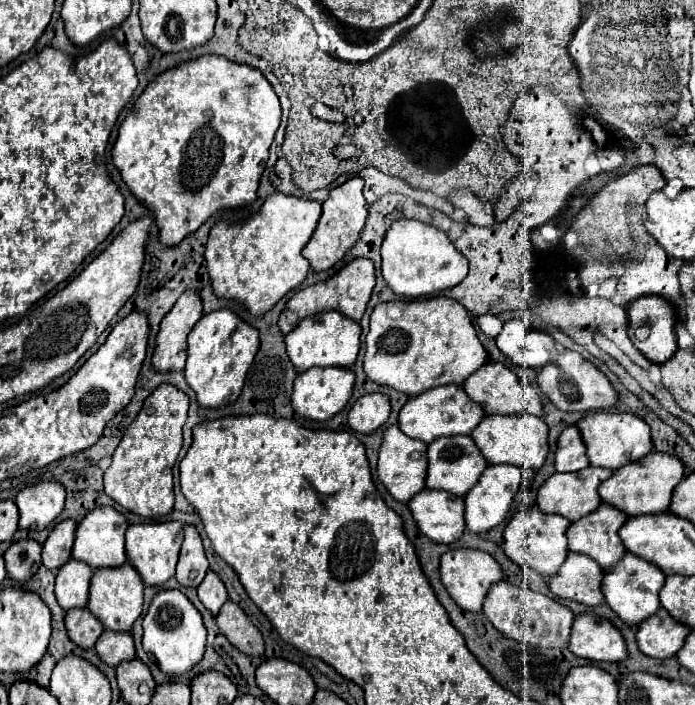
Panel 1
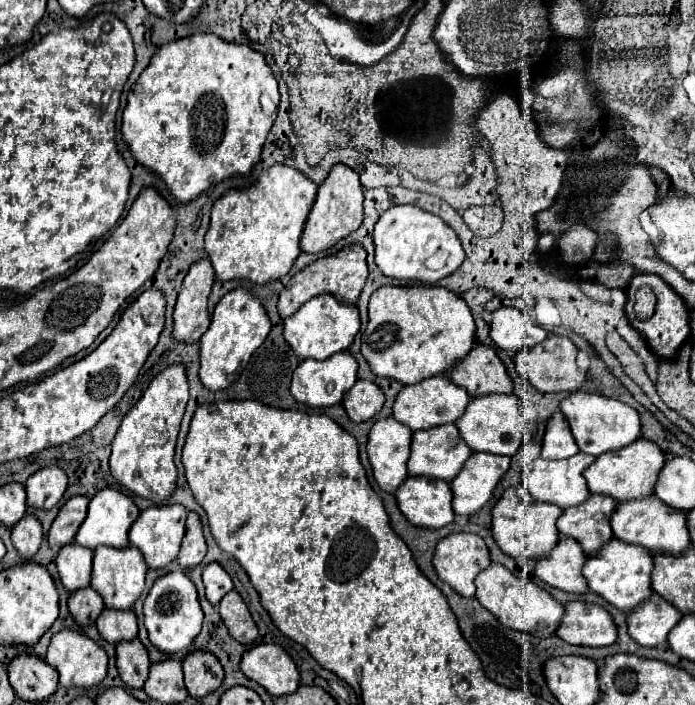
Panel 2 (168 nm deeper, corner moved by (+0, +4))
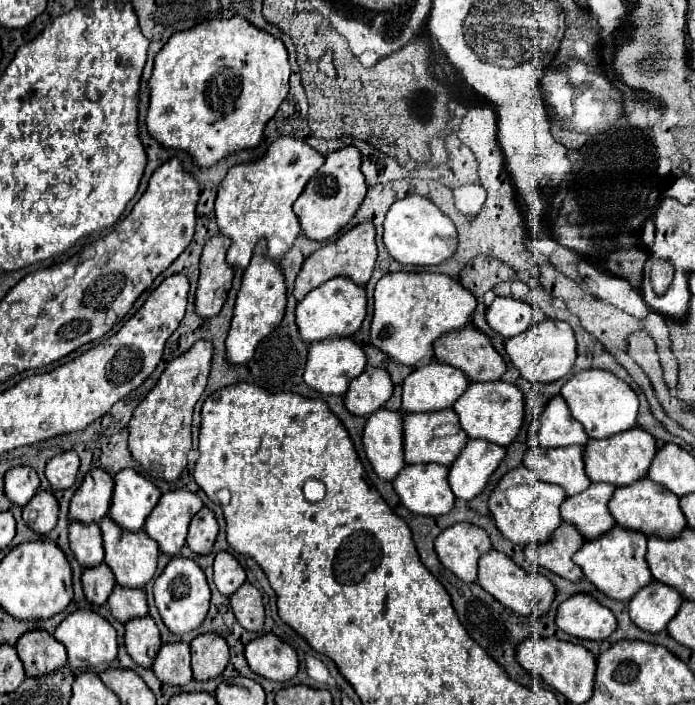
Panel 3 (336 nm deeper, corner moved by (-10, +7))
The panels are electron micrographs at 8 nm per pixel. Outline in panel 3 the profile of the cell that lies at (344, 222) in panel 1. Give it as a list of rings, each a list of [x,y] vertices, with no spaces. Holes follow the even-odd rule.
[[[347,145],[347,147],[341,147],[333,153],[329,153],[325,157],[325,163],[311,177],[311,181],[307,183],[307,187],[303,189],[303,193],[299,195],[299,199],[293,205],[299,225],[309,239],[325,241],[351,221],[351,217],[355,215],[355,211],[359,209],[359,205],[363,201],[363,195],[367,193],[367,183],[365,183],[359,167],[361,167],[359,149],[353,145]]]

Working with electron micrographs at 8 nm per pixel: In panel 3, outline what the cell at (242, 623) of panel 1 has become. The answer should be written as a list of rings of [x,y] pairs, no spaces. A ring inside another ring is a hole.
[[[243,583],[233,595],[231,595],[231,609],[237,617],[237,621],[247,629],[259,633],[263,629],[263,599],[255,585]]]

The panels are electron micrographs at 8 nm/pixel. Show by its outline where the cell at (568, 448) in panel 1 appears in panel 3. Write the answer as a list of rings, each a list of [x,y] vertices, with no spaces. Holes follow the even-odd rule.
[[[555,395],[545,405],[543,413],[539,415],[539,425],[533,435],[533,441],[541,447],[565,447],[565,445],[585,445],[589,441],[587,433],[583,431],[583,425],[575,419],[571,419],[571,413],[567,411],[567,403],[561,395]]]

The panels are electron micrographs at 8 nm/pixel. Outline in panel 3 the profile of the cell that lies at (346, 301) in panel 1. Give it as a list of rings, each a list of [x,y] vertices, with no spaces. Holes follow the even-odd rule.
[[[363,221],[359,225],[355,225],[353,229],[349,229],[347,233],[343,233],[337,241],[331,241],[327,245],[323,245],[321,249],[313,251],[295,281],[295,299],[301,301],[309,291],[313,291],[317,285],[321,285],[327,279],[333,277],[349,277],[353,279],[357,285],[365,285],[373,273],[373,265],[377,259],[377,245],[375,245],[375,227],[371,221]]]

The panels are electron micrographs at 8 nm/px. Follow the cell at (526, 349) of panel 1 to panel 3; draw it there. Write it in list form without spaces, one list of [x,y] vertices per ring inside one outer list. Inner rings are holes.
[[[495,297],[495,301],[487,307],[485,317],[489,327],[499,335],[503,335],[505,339],[519,335],[529,325],[543,319],[539,311],[535,315],[535,309],[529,303],[513,297]]]

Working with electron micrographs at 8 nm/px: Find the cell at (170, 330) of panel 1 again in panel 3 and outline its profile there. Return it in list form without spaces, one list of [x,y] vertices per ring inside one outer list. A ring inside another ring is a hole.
[[[213,235],[207,239],[203,255],[201,255],[201,277],[197,287],[197,311],[201,317],[209,319],[215,317],[225,299],[227,291],[233,283],[233,267],[227,263],[227,249],[229,249],[229,237],[225,235]]]

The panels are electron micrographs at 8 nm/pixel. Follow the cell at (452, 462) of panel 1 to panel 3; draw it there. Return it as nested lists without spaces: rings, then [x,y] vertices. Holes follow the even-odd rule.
[[[453,409],[427,411],[427,413],[403,413],[401,419],[403,419],[405,463],[439,463],[449,467],[457,459],[459,451],[463,449],[463,443],[467,443],[467,435],[459,427],[459,419]]]

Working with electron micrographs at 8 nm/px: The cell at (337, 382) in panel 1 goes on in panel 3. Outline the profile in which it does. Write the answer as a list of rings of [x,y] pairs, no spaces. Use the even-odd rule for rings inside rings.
[[[349,337],[349,339],[323,339],[323,343],[309,345],[309,357],[305,365],[305,383],[325,395],[345,395],[349,381],[359,377],[365,369],[365,353],[363,349]]]

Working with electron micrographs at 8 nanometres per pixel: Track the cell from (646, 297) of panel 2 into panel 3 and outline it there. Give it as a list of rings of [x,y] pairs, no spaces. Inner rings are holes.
[[[653,261],[653,267],[651,267],[651,283],[655,287],[655,293],[657,295],[663,295],[663,291],[667,291],[671,279],[673,279],[673,273],[675,273],[675,267],[669,263],[669,261]]]

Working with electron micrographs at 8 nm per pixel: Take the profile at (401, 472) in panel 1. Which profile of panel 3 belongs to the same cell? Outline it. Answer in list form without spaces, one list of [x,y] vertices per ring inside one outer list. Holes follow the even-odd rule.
[[[381,407],[371,413],[363,427],[363,449],[377,477],[391,481],[403,461],[403,421],[401,415]]]

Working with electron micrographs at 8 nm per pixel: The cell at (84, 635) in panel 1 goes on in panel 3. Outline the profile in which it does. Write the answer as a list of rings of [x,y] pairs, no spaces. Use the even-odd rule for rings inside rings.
[[[99,563],[97,567],[87,567],[81,581],[85,595],[93,605],[103,605],[115,587],[115,577],[105,563]]]

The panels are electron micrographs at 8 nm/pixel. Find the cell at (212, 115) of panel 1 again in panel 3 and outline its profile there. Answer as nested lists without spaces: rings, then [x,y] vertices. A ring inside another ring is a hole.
[[[235,15],[231,19],[203,21],[191,29],[171,35],[171,39],[155,57],[155,69],[149,81],[149,133],[163,147],[183,149],[191,153],[193,161],[199,167],[211,167],[225,155],[237,149],[255,147],[261,141],[267,121],[275,115],[275,111],[289,93],[289,75],[291,65],[281,39],[257,29],[241,15]]]

